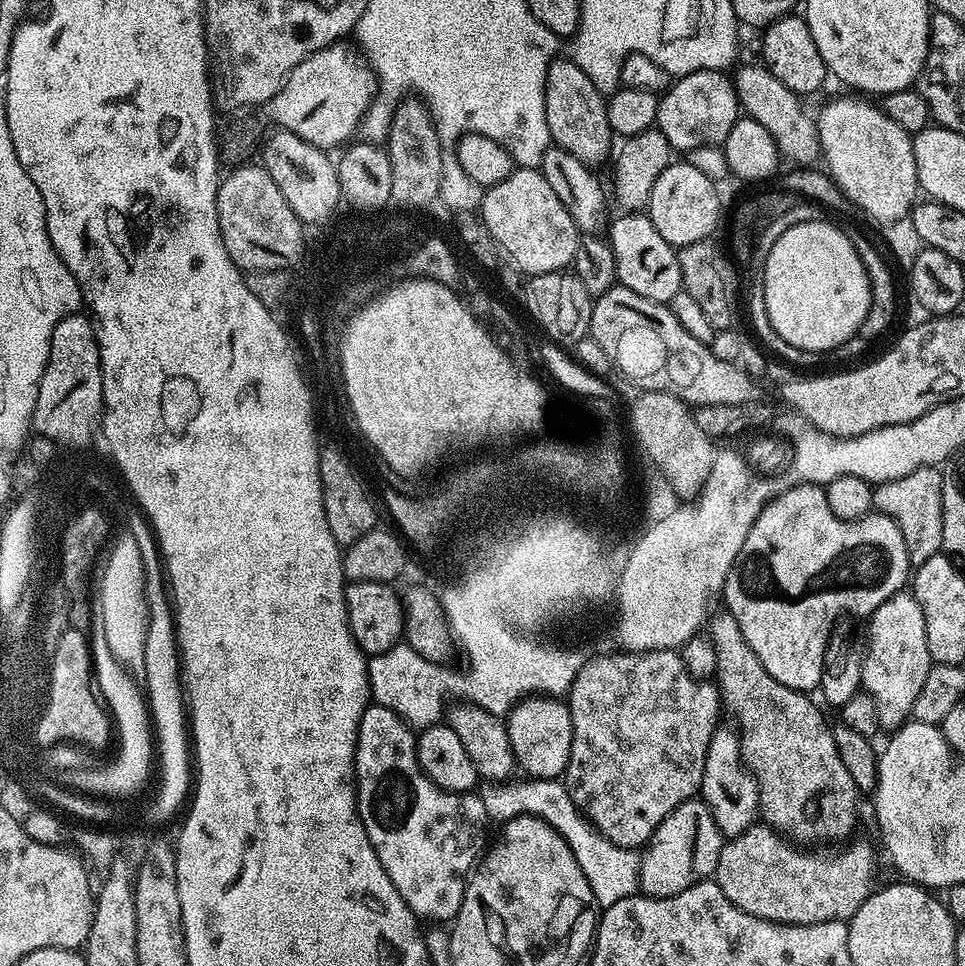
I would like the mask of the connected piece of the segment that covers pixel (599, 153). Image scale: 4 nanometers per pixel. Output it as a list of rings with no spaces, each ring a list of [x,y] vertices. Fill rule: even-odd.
[[[553,59],[546,70],[546,86],[544,87],[544,109],[546,110],[546,126],[551,143],[557,148],[566,150],[578,158],[578,162],[589,166],[597,166],[609,159],[614,148],[614,133],[607,121],[608,101],[605,93],[590,82],[590,74],[580,68],[575,59]]]

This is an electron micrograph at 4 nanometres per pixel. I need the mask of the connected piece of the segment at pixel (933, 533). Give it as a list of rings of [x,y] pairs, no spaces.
[[[919,468],[902,478],[886,480],[875,485],[872,494],[872,507],[881,516],[888,516],[898,526],[906,542],[908,563],[915,566],[926,562],[926,558],[941,555],[942,542],[942,482],[941,469]]]

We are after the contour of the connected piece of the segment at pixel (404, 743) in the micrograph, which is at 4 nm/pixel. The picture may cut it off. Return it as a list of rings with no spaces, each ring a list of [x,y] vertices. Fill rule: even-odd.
[[[377,703],[362,714],[356,739],[356,810],[370,838],[370,846],[378,854],[378,862],[382,862],[406,906],[425,921],[451,921],[462,906],[464,885],[485,847],[484,835],[490,827],[486,806],[482,806],[482,798],[475,791],[447,792],[439,788],[420,768],[413,729],[394,710]]]

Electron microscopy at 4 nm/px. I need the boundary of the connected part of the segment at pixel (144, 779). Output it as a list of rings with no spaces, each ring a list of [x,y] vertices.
[[[111,652],[110,658],[100,656],[100,665],[94,669],[94,684],[114,721],[114,732],[120,735],[120,753],[116,756],[113,764],[106,763],[99,766],[95,772],[84,772],[78,769],[76,774],[69,776],[69,784],[84,788],[85,791],[96,792],[105,796],[139,797],[139,792],[148,784],[148,775],[154,772],[154,725],[150,719],[150,705],[142,691],[141,685],[134,679],[132,673],[127,672],[118,658]]]

